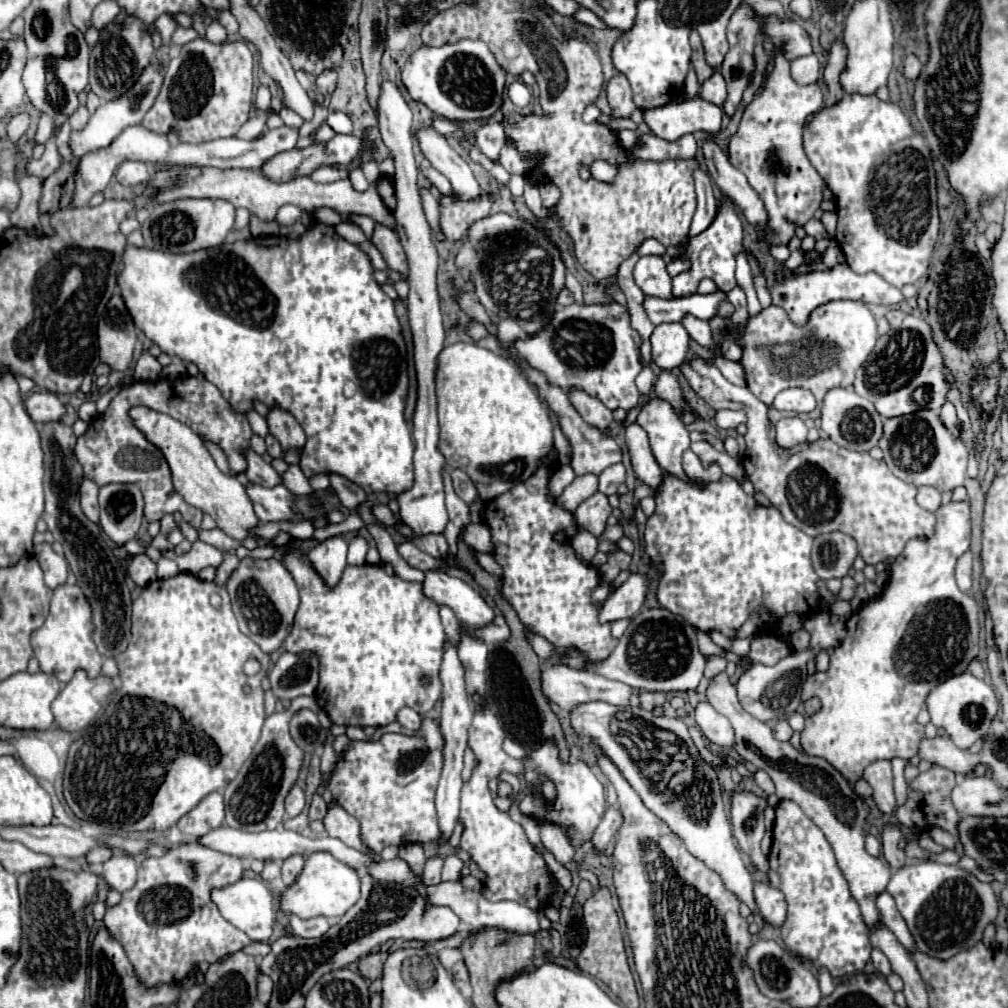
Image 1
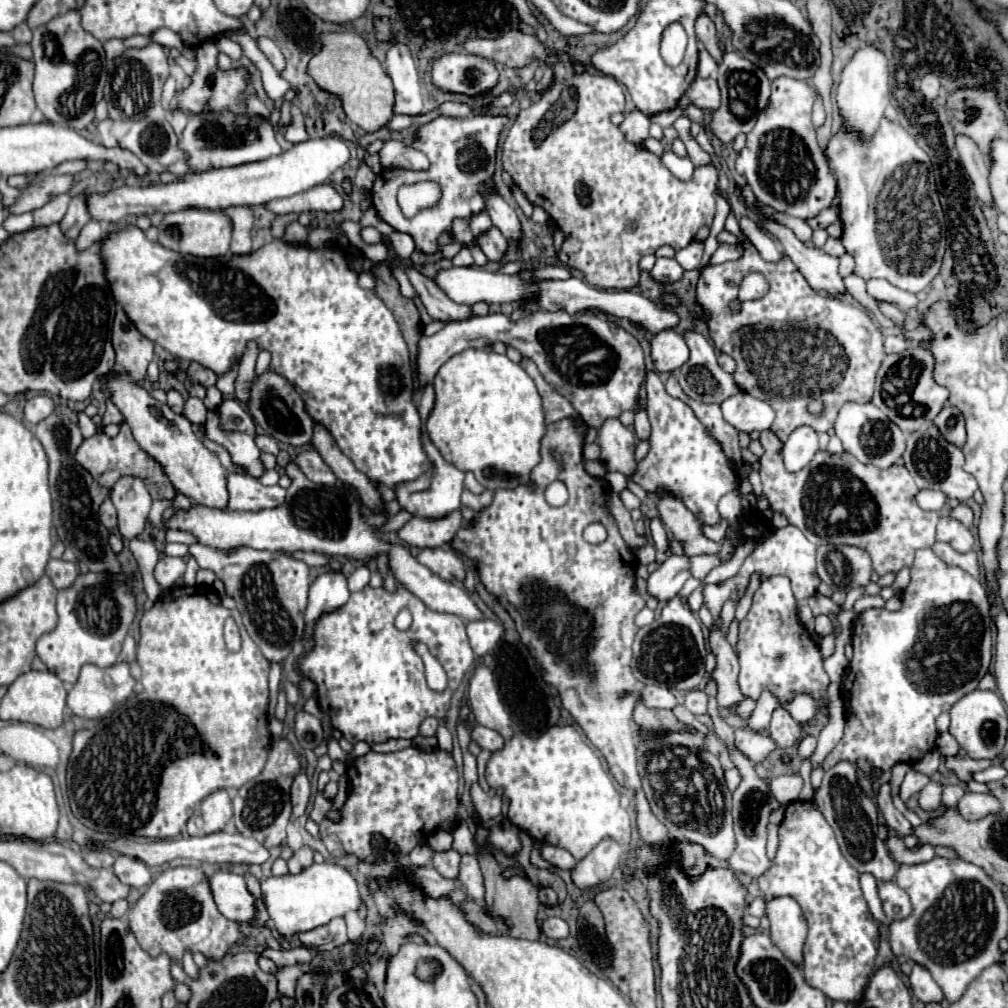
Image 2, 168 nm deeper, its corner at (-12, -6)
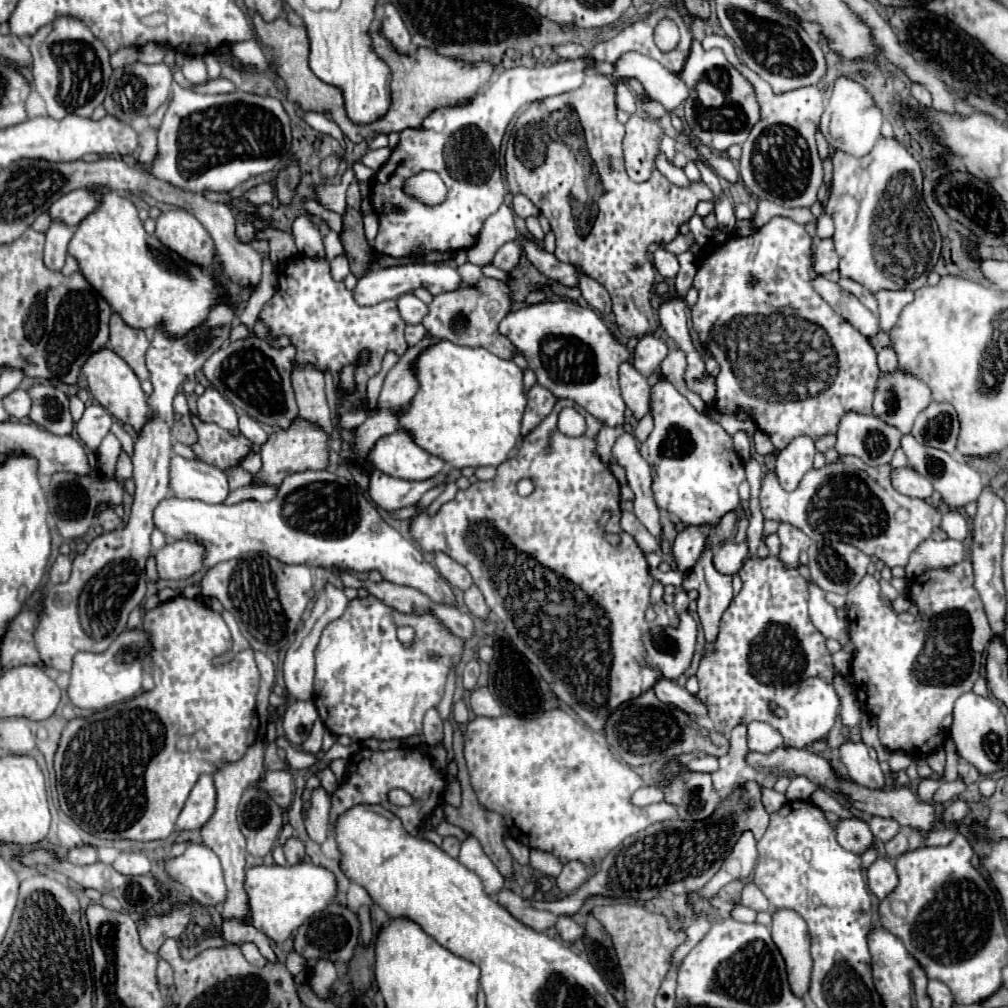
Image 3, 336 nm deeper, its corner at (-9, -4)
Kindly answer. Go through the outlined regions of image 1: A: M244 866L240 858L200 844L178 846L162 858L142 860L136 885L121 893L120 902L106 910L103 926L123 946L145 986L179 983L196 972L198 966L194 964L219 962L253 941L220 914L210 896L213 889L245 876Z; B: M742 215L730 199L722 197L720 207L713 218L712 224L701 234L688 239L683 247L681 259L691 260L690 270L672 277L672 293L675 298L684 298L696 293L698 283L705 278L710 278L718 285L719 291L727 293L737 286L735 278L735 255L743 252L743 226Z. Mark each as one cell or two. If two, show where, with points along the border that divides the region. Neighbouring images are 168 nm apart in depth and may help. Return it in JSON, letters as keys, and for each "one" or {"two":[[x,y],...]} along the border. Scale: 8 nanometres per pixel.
{"A":"one","B":"one"}

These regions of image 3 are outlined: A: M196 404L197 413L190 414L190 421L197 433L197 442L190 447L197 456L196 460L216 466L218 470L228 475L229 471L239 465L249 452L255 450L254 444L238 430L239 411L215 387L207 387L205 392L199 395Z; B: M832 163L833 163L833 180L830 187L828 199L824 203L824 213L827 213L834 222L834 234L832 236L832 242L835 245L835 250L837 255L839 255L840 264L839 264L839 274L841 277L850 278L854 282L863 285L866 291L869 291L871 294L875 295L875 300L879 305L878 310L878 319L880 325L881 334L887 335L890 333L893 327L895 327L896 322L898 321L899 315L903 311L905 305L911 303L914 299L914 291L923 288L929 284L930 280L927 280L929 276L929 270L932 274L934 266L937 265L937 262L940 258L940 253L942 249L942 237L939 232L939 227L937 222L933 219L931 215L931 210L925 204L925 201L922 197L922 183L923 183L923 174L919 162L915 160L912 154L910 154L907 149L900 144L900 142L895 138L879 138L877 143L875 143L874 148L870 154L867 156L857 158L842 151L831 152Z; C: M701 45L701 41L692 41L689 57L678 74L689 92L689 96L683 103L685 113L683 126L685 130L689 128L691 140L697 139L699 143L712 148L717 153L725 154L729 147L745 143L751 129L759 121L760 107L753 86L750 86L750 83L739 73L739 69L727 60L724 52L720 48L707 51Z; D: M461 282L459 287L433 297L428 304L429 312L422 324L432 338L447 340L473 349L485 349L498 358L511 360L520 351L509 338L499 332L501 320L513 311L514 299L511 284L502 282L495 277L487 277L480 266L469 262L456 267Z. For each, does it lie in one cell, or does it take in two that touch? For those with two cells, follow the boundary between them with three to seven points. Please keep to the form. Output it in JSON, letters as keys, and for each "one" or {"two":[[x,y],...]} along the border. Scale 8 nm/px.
{"A":{"two":[[196,413],[205,421],[213,421],[234,433],[240,433]]},"B":{"two":[[913,291],[910,289],[880,289],[875,294]]},"C":"one","D":"one"}

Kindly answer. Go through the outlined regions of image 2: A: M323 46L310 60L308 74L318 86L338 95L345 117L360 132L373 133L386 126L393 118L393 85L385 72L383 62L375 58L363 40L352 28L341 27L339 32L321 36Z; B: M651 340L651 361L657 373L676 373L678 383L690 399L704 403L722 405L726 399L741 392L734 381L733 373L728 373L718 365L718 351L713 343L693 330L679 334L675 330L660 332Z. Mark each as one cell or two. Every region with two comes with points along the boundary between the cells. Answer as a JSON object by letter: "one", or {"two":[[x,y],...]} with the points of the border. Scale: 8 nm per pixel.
{"A":"one","B":{"two":[[683,335],[689,350],[689,357],[675,372]]}}

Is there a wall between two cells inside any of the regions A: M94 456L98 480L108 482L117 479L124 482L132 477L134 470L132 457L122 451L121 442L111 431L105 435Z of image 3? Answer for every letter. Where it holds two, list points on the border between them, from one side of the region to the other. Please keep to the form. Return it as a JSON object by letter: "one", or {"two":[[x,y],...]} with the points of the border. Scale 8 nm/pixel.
{"A":{"two":[[121,450],[115,463],[116,478]]}}

